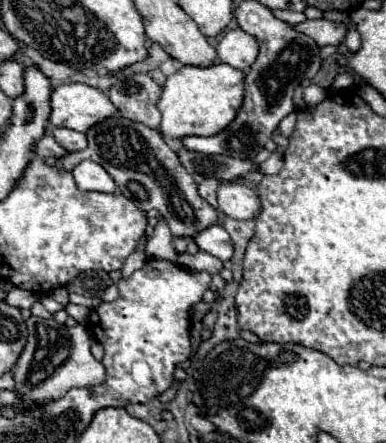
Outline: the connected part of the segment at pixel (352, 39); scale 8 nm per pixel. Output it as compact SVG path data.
M351 19L347 21L347 35L345 35L345 41L343 41L343 43L347 45L347 49L349 49L349 51L357 51L357 49L359 49L359 45L361 45L359 33L357 33L355 25L351 23Z

